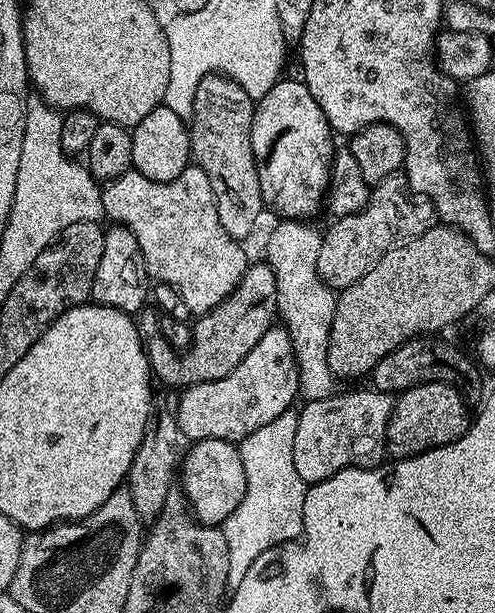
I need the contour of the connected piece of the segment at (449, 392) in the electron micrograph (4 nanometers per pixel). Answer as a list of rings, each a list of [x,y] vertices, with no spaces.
[[[430,381],[411,387],[403,396],[395,399],[395,407],[387,426],[388,456],[395,459],[408,459],[425,453],[434,447],[449,445],[467,432],[469,426],[469,404],[457,388],[447,383]]]

